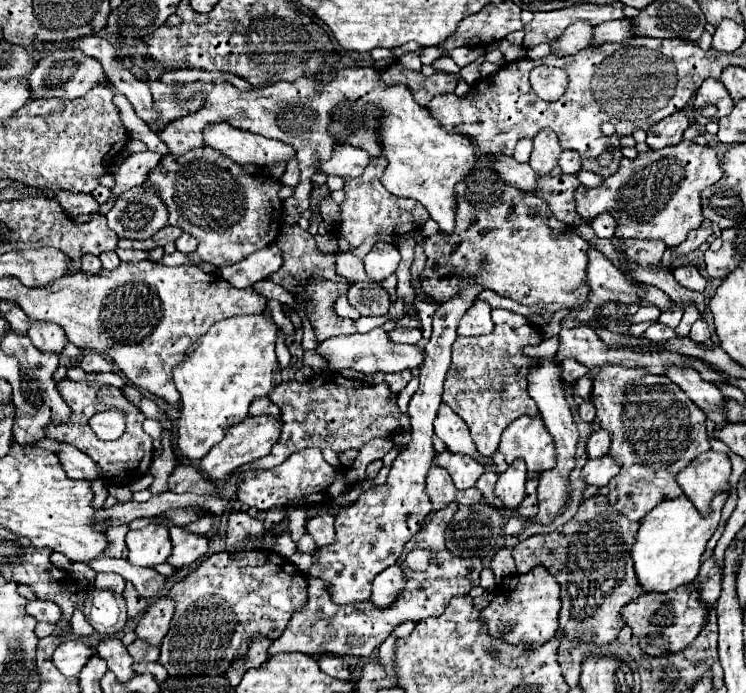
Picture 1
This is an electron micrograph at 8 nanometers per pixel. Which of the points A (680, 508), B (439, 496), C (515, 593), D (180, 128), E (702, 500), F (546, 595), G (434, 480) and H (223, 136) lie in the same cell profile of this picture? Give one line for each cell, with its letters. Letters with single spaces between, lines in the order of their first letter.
A
B G
C F
D
E
H

